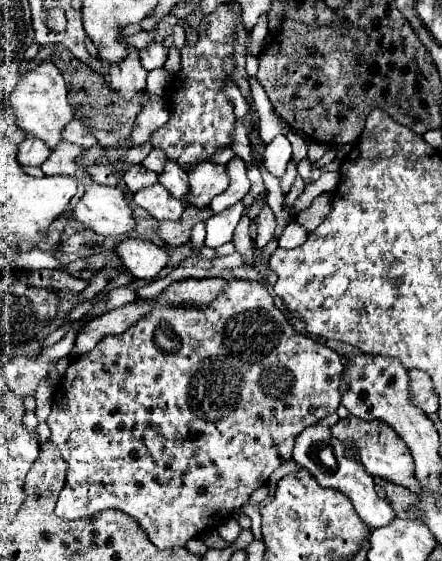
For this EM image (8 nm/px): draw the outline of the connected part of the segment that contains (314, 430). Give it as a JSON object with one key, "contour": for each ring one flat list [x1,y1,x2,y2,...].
{"contour":[[329,414,327,418,323,418,321,422,307,426,297,438,295,438,295,450,293,450,293,460,311,472,311,476,325,488,335,488,339,492,343,492,345,496,351,498,351,502,355,504,355,510,359,514,359,518,363,520,363,524,367,524,369,528,379,528,385,526,387,522,391,522,391,518,395,518,395,510,391,508,391,504,387,500,377,498,375,490,373,490,373,478,371,474,367,474,363,470,363,464,359,464,355,458,347,458,345,456,345,444,339,442,333,434,331,434,331,426,339,420,337,414]]}

